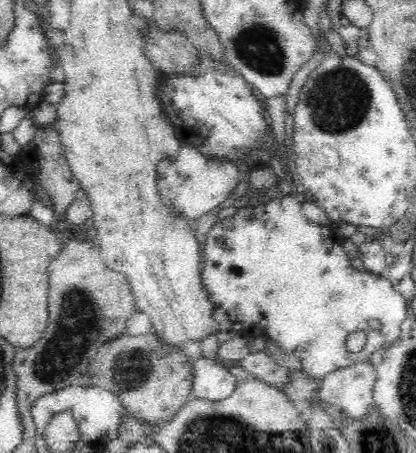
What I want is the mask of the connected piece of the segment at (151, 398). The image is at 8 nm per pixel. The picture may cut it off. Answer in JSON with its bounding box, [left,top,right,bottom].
[87,334,194,425]

